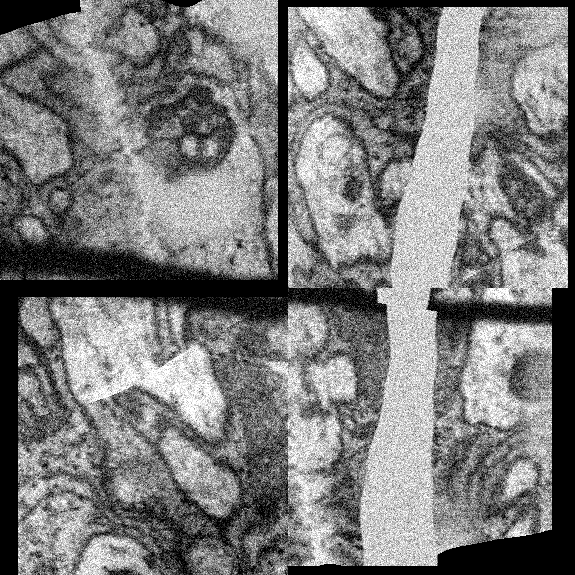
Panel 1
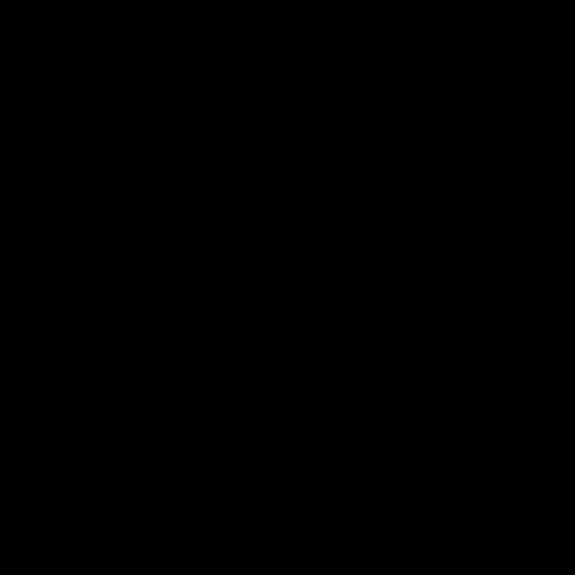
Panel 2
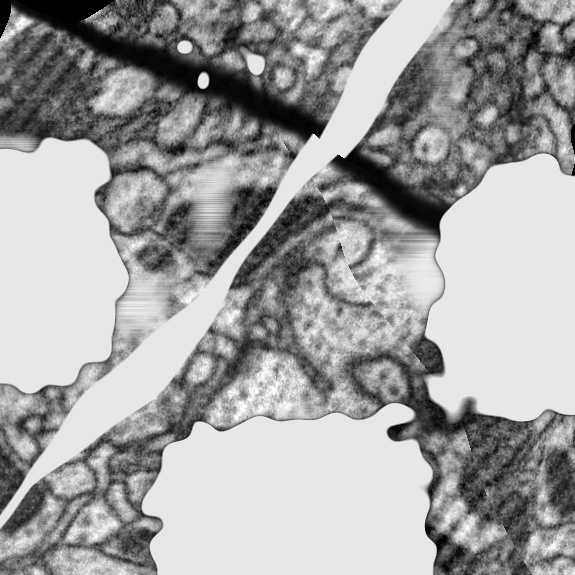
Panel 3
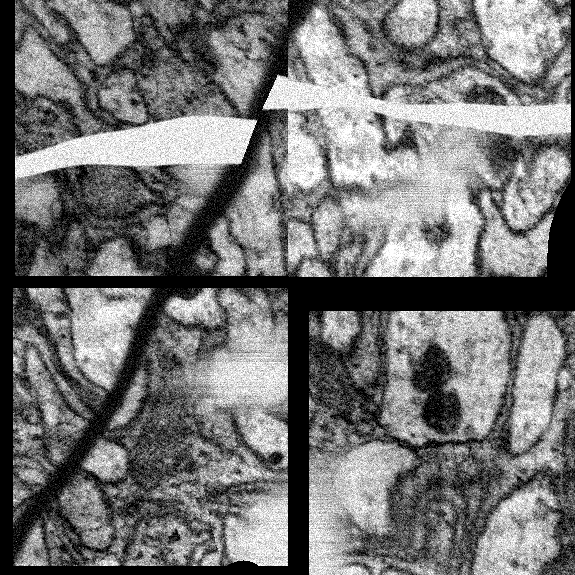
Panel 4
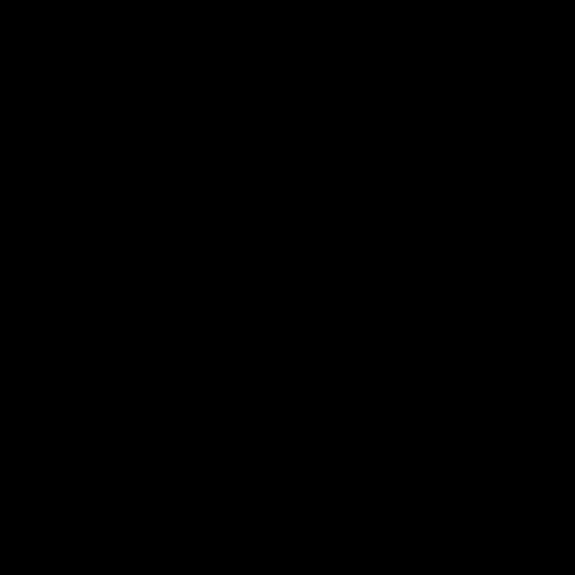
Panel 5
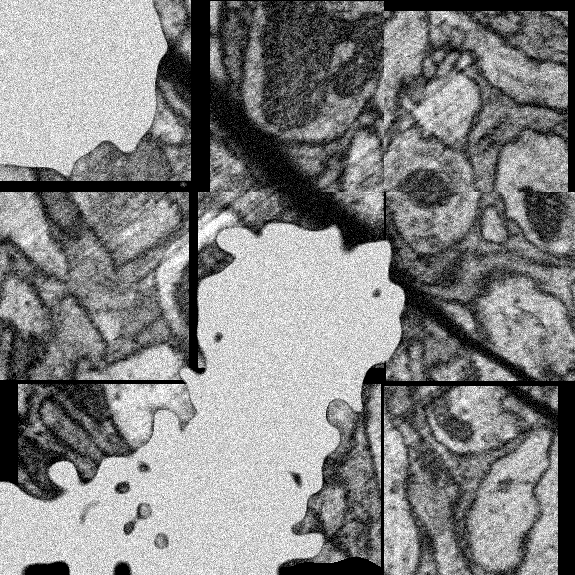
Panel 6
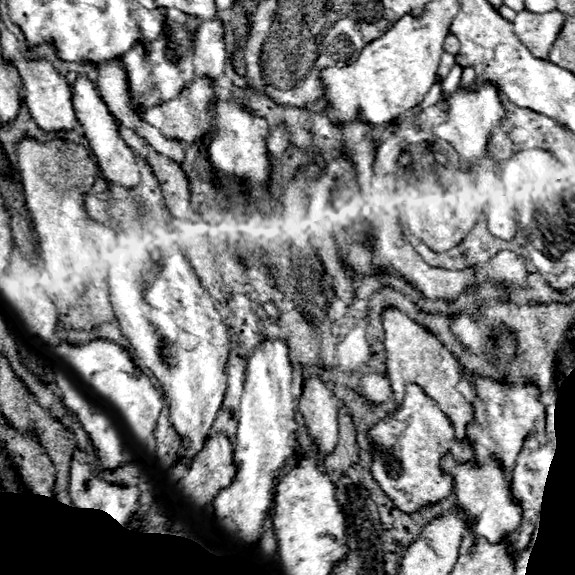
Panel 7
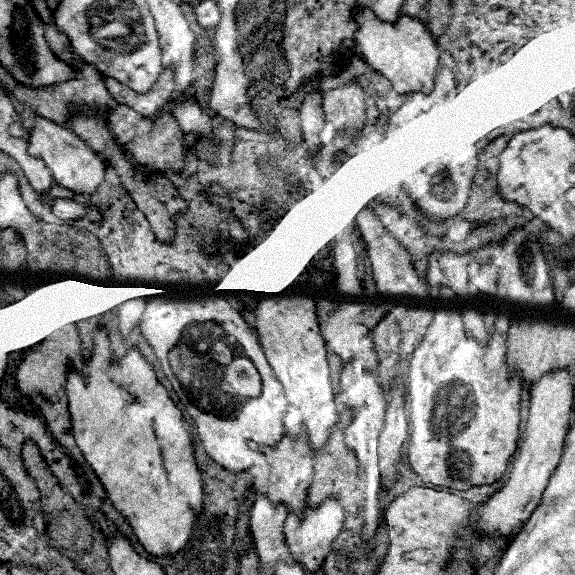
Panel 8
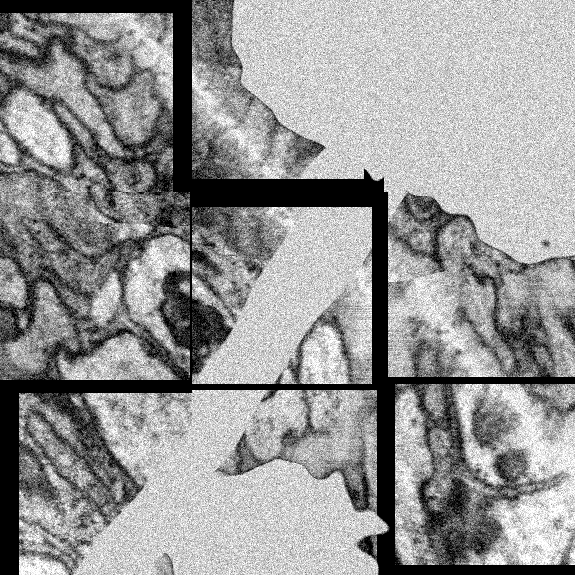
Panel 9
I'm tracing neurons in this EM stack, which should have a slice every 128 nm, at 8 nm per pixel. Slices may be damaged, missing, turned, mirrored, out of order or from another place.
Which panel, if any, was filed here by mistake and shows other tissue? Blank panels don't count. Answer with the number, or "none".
3

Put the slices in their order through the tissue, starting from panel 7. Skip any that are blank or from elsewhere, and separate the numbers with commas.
7, 6, 9, 8, 4, 1

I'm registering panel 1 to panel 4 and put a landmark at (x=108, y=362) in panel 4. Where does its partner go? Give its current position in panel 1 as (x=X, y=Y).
(x=150, y=384)

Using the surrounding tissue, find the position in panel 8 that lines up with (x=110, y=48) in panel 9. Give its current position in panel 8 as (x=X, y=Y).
(x=145, y=103)

